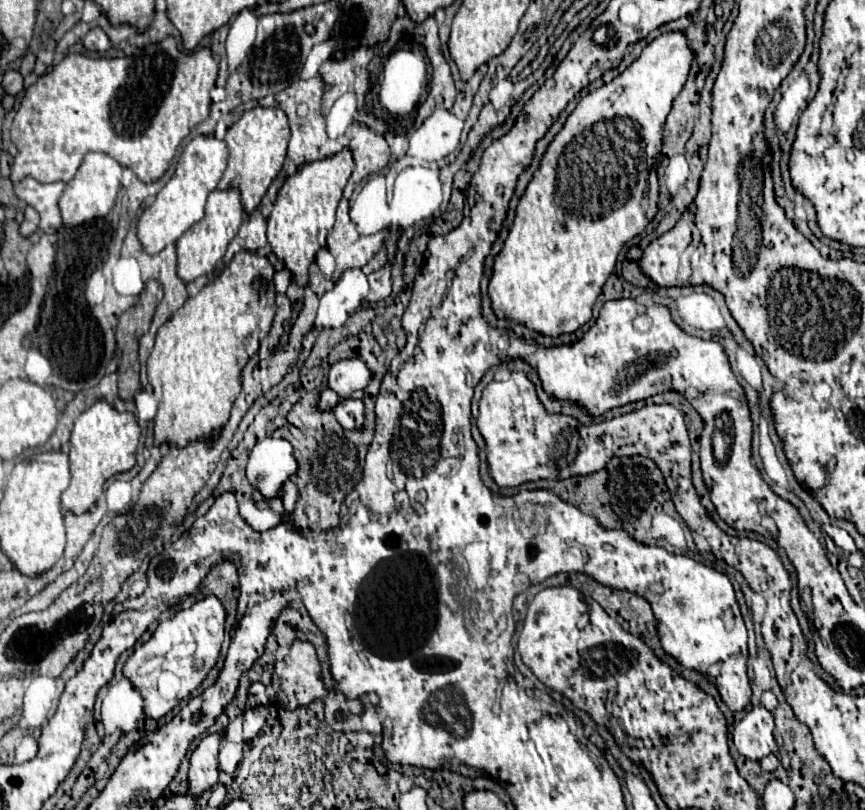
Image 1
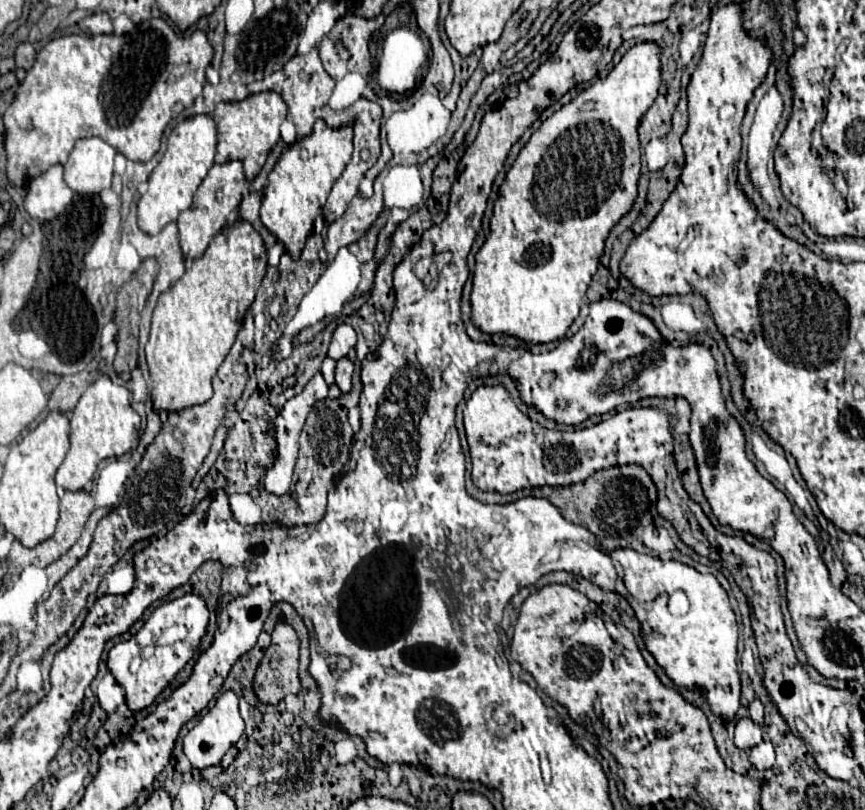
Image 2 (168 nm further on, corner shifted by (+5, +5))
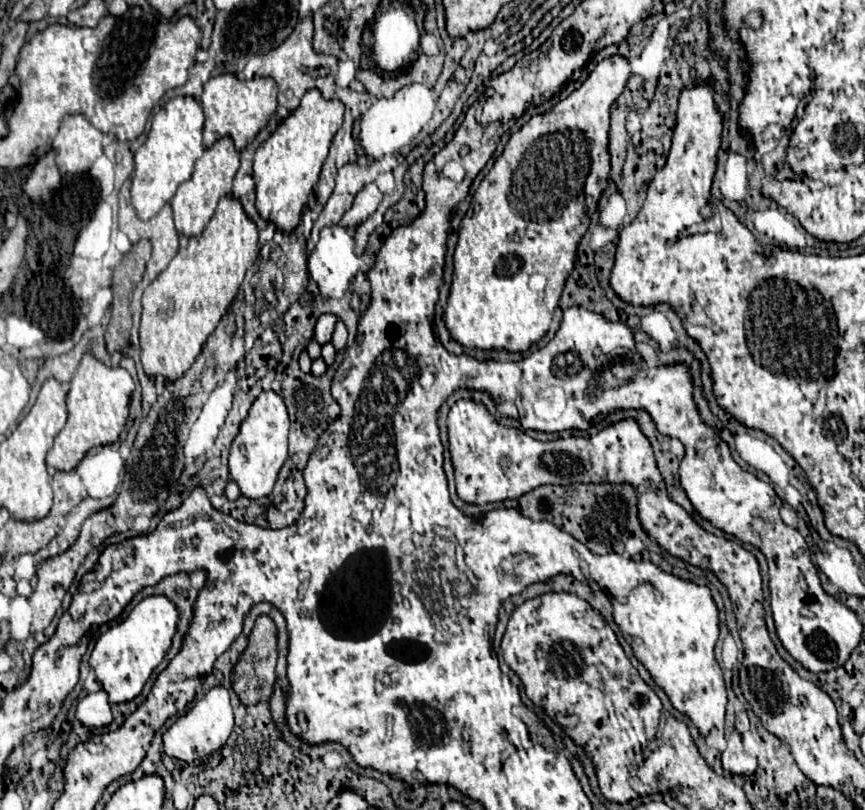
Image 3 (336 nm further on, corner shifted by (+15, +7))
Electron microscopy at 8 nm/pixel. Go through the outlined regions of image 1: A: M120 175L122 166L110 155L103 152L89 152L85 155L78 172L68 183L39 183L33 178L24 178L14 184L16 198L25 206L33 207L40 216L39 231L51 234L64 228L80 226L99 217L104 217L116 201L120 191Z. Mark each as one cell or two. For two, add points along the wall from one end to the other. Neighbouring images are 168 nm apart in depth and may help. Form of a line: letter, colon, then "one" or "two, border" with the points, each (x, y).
A: two, border (65, 183), (58, 199), (58, 208), (64, 227)

